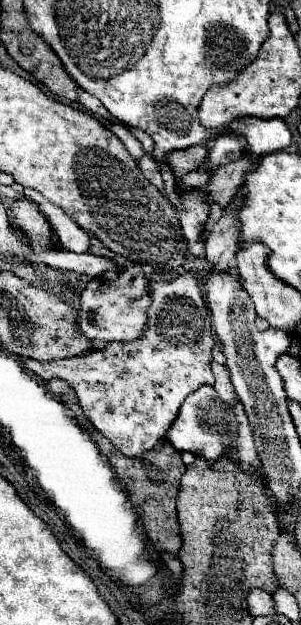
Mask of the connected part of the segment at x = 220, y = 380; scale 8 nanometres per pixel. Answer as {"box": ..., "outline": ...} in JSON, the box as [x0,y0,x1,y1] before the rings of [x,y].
{"box":[212,361,240,405],"outline":[[[214,361],[214,363],[212,363],[212,373],[214,373],[214,377],[216,377],[214,389],[218,391],[218,397],[226,399],[230,405],[238,405],[240,399],[238,399],[238,395],[236,395],[236,391],[234,391],[232,381],[230,381],[230,371],[228,371],[228,367]]]}

